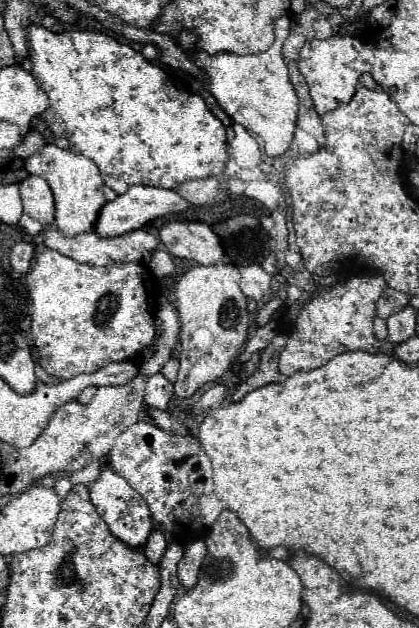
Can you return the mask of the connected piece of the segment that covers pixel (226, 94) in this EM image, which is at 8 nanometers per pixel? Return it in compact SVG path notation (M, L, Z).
M288 17L276 19L278 35L270 49L254 55L234 55L234 53L218 53L206 55L195 52L194 37L190 31L182 31L177 39L178 45L195 60L204 59L204 67L208 73L208 85L220 107L244 129L254 131L264 141L264 151L268 157L280 157L290 149L294 139L294 131L298 125L298 97L288 81L288 69L282 59L282 43L288 37Z

